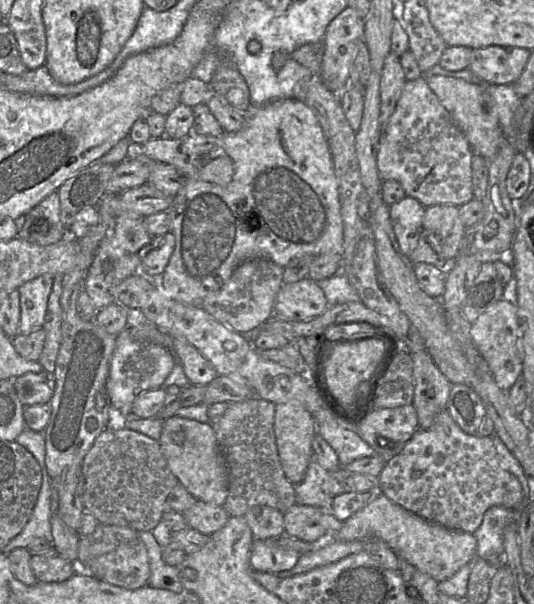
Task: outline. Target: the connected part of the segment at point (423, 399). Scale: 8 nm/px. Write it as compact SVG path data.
M427 350L410 354L414 379L412 404L417 412L419 428L428 429L435 417L447 409L453 384L440 371Z

